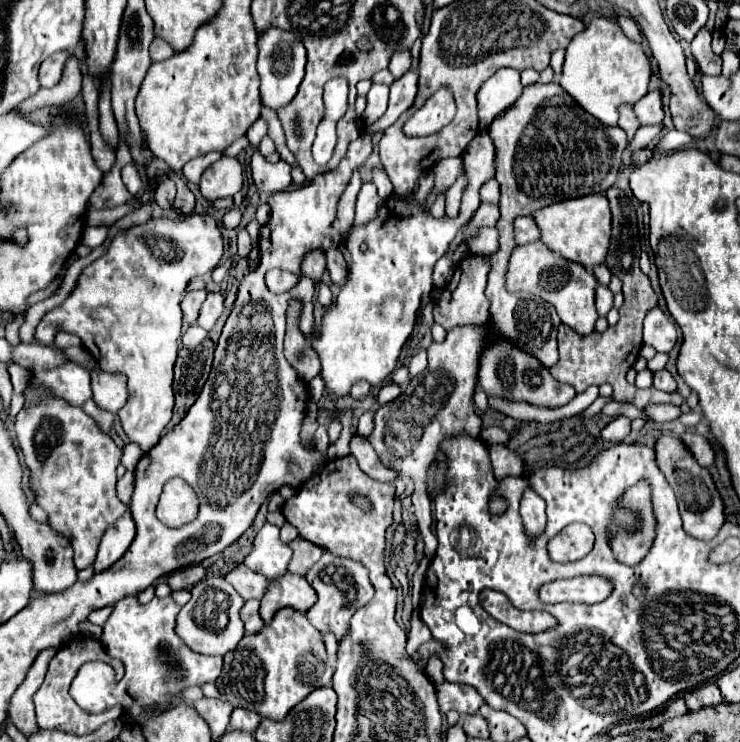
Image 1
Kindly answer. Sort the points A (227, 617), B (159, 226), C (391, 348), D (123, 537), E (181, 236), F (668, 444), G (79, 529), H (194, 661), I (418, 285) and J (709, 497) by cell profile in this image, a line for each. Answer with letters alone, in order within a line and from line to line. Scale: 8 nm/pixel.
A
B E
C I
D
F J
G
H

